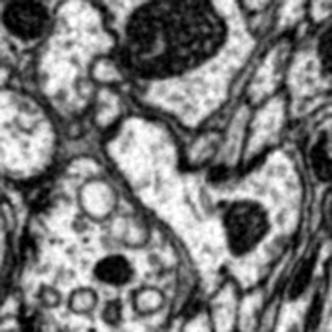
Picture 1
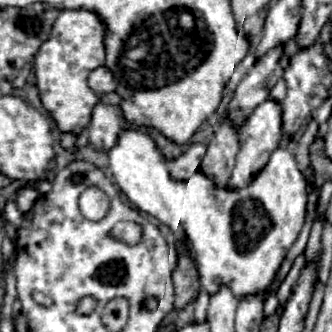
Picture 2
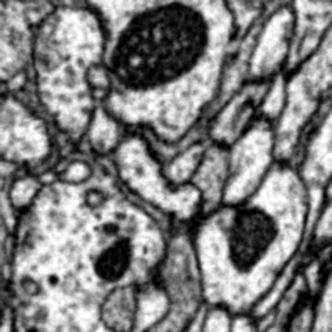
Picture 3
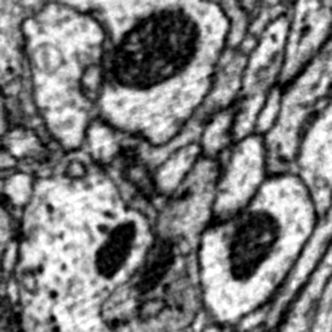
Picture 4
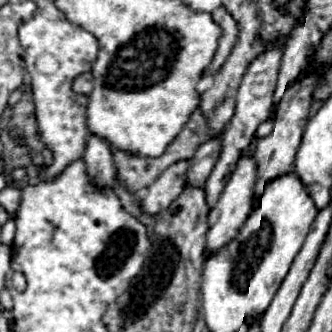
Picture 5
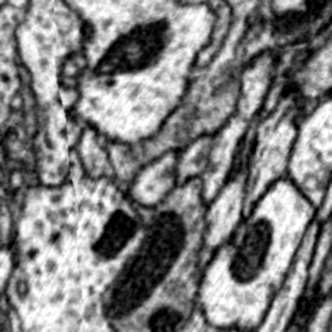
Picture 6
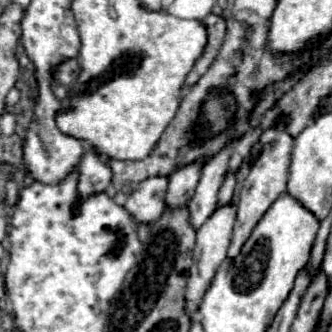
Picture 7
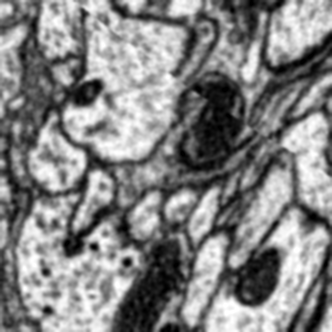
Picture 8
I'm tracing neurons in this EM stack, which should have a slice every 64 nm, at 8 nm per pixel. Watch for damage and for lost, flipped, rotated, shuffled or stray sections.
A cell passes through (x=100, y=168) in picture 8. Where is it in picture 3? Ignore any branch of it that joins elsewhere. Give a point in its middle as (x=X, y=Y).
(x=104, y=133)

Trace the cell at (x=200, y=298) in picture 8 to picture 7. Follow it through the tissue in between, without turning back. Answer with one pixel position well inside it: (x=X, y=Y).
(x=214, y=237)

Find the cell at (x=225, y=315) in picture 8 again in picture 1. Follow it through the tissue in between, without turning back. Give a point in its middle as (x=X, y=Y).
(x=236, y=225)

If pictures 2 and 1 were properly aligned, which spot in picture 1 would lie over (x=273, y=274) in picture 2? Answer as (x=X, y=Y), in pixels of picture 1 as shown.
(x=270, y=277)

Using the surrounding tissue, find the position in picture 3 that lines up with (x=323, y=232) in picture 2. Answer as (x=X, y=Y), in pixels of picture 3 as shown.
(x=321, y=238)

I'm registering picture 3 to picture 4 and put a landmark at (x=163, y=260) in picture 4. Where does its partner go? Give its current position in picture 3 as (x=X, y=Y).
(x=166, y=261)

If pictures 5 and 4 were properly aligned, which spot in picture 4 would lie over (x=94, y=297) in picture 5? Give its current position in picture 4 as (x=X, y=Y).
(x=96, y=290)

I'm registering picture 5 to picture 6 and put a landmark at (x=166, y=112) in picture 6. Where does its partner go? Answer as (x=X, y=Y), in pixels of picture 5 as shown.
(x=169, y=130)

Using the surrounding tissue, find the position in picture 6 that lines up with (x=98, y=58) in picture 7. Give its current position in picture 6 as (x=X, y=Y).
(x=97, y=49)

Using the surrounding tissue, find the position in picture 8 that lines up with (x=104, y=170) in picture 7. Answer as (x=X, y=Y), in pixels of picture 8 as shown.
(x=110, y=173)

